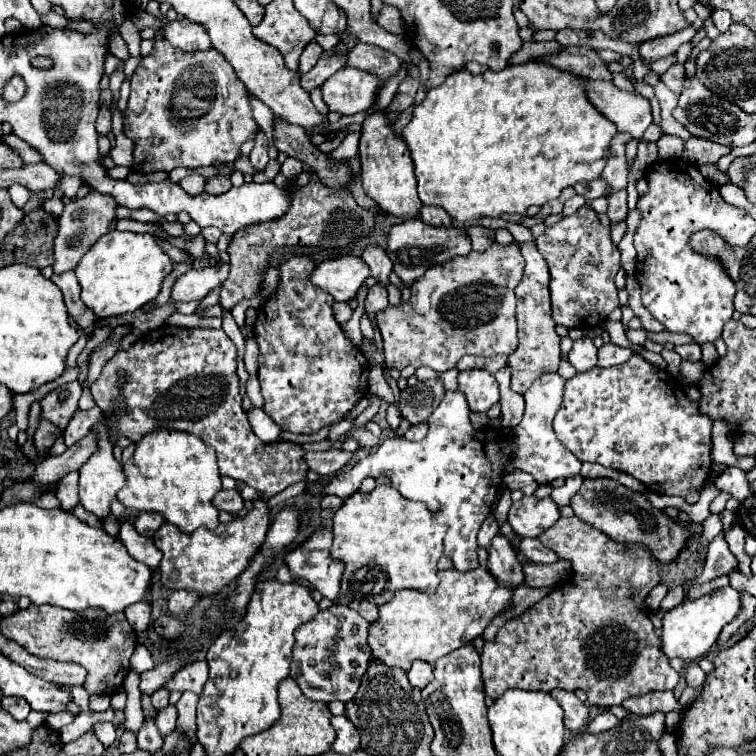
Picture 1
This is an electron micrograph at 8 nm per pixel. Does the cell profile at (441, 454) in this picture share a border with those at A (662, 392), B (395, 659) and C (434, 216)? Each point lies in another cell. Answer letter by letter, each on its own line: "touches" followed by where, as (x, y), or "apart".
A: touches (554, 431)
B: touches (465, 571)
C: apart

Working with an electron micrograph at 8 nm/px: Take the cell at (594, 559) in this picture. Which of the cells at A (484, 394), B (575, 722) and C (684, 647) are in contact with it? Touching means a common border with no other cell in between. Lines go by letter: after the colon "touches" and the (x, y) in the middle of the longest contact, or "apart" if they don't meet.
A: apart
B: touches (563, 689)
C: touches (660, 649)

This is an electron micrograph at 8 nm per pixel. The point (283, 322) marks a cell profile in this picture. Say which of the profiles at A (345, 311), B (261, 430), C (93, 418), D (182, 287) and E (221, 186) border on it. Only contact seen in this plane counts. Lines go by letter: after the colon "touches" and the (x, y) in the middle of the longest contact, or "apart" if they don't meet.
A: touches (333, 314)
B: touches (273, 420)
C: apart
D: apart
E: apart

